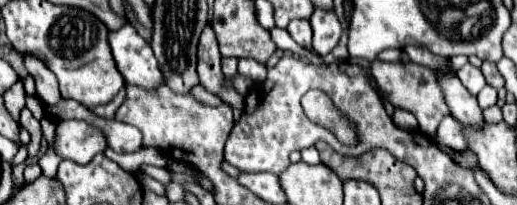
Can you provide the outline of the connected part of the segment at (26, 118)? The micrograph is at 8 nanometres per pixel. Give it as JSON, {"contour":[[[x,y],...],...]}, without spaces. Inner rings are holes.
{"contour":[[[23,108],[21,110],[21,120],[19,124],[31,134],[31,142],[29,142],[29,156],[35,156],[37,150],[39,150],[39,144],[41,144],[41,138],[43,138],[43,132],[41,132],[41,122],[31,114],[29,108]]]}

